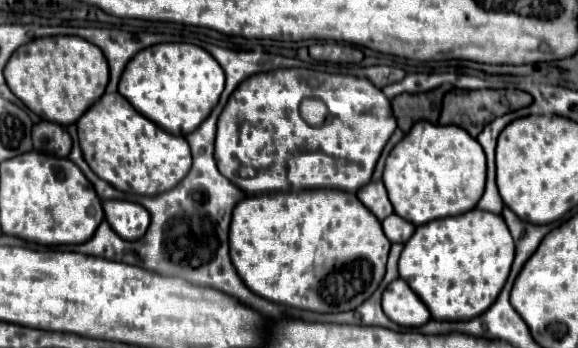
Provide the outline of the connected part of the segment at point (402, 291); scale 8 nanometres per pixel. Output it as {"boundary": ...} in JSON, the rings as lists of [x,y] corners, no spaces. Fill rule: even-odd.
{"boundary":[[[402,278],[394,280],[382,294],[382,310],[384,314],[396,322],[398,326],[418,328],[430,320],[430,312],[426,304],[402,282]]]}

